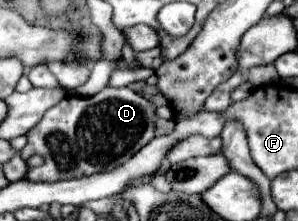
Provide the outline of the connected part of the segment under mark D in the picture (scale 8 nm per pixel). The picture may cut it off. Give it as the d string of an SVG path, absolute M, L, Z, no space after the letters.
M106 87L94 97L68 95L54 105L42 119L28 131L26 147L20 157L28 161L32 155L44 157L40 167L28 167L28 181L60 181L76 179L112 167L124 165L148 141L154 139L154 105L128 87Z

